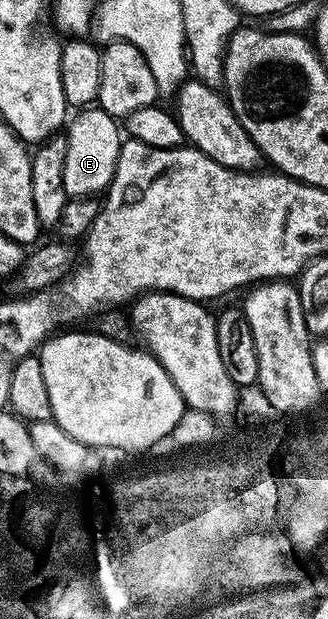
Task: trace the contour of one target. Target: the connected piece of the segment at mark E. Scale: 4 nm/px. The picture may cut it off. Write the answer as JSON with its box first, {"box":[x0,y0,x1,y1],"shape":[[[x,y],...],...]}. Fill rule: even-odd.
{"box":[62,106,122,198],"shape":[[[98,106],[79,109],[66,124],[66,158],[62,182],[69,198],[96,198],[107,189],[118,166],[122,128],[117,117]],[[121,132],[121,136],[120,136]]]}

